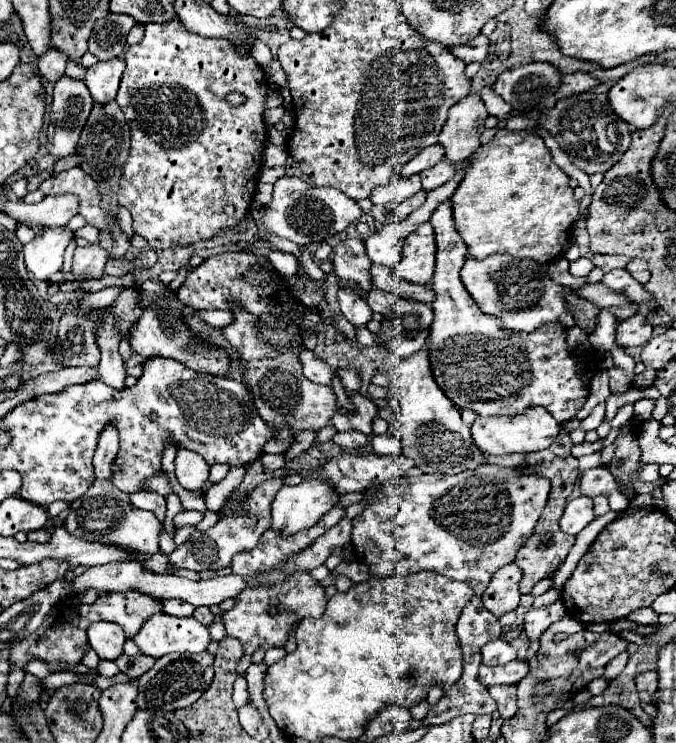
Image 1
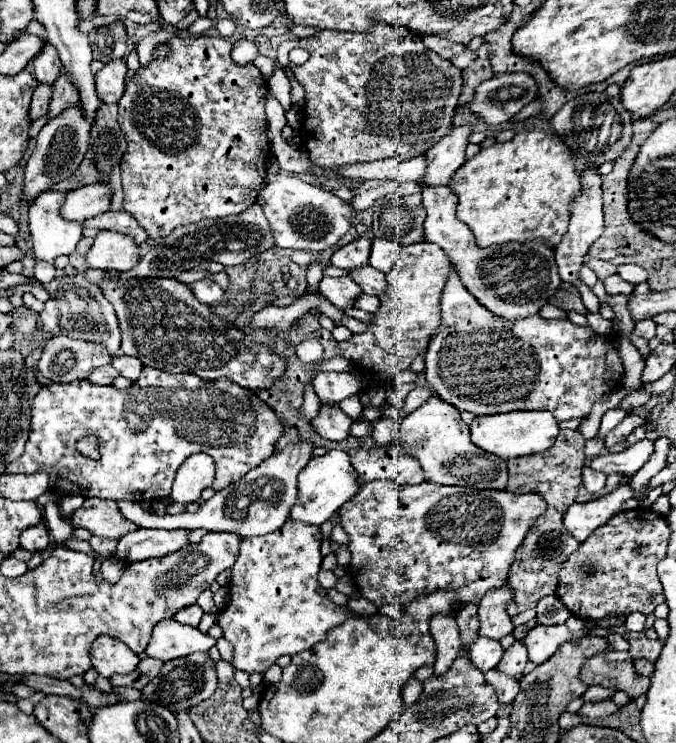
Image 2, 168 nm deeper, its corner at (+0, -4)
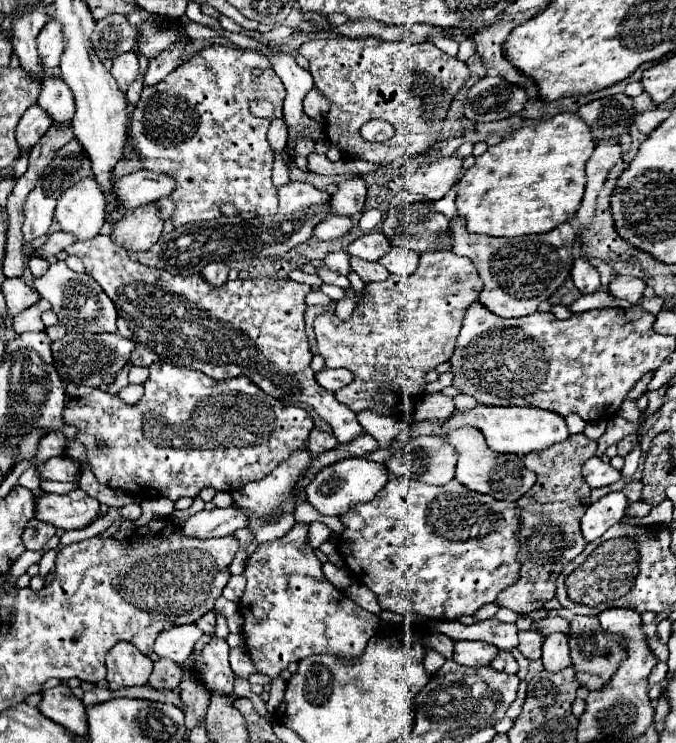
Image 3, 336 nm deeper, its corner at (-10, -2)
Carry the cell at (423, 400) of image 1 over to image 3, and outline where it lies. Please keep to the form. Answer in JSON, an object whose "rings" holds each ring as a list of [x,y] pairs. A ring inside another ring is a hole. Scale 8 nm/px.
{"rings":[[[474,427],[454,429],[444,435],[456,449],[458,449],[458,465],[456,465],[456,479],[466,485],[474,493],[484,493],[494,499],[502,501],[518,501],[530,487],[536,483],[536,473],[528,471],[518,455],[498,455],[488,449],[484,435]]]}

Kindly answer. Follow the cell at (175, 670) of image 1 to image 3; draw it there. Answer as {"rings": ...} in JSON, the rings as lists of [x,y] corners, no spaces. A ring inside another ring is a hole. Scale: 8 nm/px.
{"rings":[[[214,635],[210,643],[204,647],[202,655],[198,657],[196,671],[212,693],[224,693],[224,695],[232,693],[234,673],[228,663],[228,651],[230,647],[226,639]]]}

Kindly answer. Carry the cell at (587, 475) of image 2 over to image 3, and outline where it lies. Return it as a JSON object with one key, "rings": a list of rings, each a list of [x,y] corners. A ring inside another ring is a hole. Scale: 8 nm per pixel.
{"rings":[[[590,457],[584,467],[582,467],[584,481],[594,489],[594,487],[606,487],[616,483],[622,475],[616,471],[610,463],[604,463],[600,457]]]}

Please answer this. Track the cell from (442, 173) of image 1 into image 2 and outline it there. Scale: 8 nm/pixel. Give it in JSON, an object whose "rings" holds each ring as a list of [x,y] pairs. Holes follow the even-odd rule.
{"rings":[[[450,185],[440,187],[424,187],[422,203],[428,213],[424,221],[424,237],[430,243],[436,243],[450,257],[452,265],[460,269],[460,279],[464,287],[482,303],[488,311],[504,319],[524,319],[536,315],[548,299],[560,287],[560,275],[554,261],[554,251],[544,243],[536,241],[530,245],[520,243],[504,243],[496,247],[480,249],[472,237],[468,225],[456,219],[456,193],[452,193]]]}

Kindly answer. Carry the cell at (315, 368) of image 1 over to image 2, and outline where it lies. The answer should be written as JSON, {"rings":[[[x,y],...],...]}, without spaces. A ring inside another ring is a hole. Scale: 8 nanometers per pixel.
{"rings":[[[320,371],[312,379],[312,387],[322,405],[338,405],[342,399],[358,393],[362,389],[362,383],[350,373]]]}

